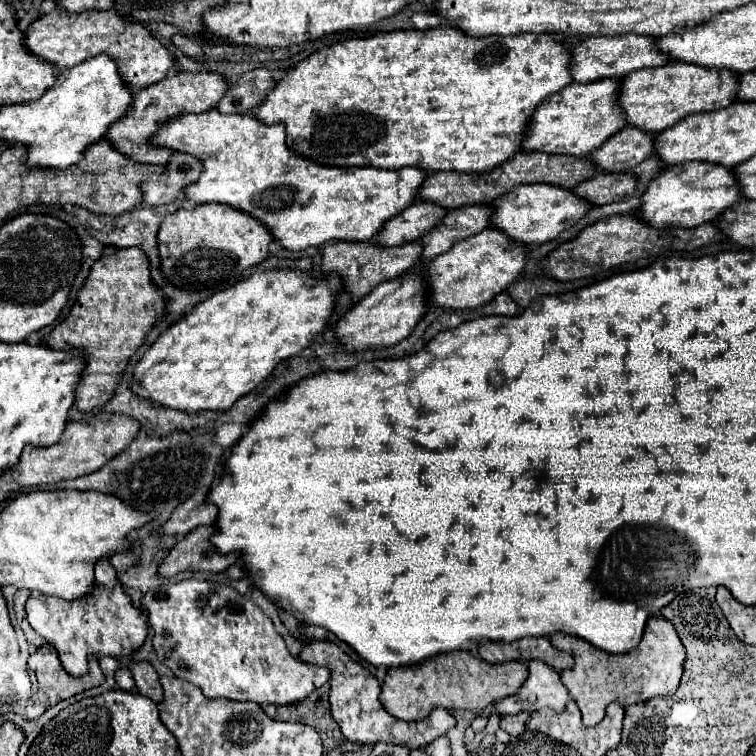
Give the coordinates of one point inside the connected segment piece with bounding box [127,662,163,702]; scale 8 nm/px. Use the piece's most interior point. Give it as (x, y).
(146, 678)

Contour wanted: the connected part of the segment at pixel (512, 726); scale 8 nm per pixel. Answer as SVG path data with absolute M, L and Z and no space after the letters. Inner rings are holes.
M521 712L521 714L513 714L513 716L501 716L499 728L503 728L505 732L509 732L511 736L521 736L525 732L525 722L527 722L529 714Z

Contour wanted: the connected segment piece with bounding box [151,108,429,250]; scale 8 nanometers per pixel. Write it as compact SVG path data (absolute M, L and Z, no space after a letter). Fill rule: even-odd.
M209 110L209 112L201 112L201 114L185 114L185 116L179 116L175 118L173 122L167 122L165 126L159 128L159 132L151 138L153 144L159 144L159 146L167 146L171 150L179 150L179 152L187 152L187 154L193 154L193 156L199 156L205 164L205 172L203 176L199 178L197 184L191 184L189 188L185 188L185 198L187 200L193 200L197 204L205 204L205 202L223 202L223 204L229 204L229 206L235 206L235 208L241 208L245 210L247 214L259 218L263 224L269 226L269 230L273 232L275 240L281 242L281 246L289 248L289 250L305 250L309 246L321 246L323 242L327 240L373 240L383 224L387 220L391 220L391 216L397 216L399 212L403 212L407 206L411 206L415 202L415 188L419 188L419 184L423 184L423 180L427 178L429 172L421 172L419 168L401 168L401 170L379 170L379 168L369 168L369 166L347 166L347 168L339 168L339 166L321 166L321 164L315 164L313 160L307 160L305 156L299 156L297 152L293 152L289 146L287 146L287 140L285 140L285 124L279 122L279 124L273 124L273 126L267 126L263 122L259 122L255 116L249 116L249 114L223 114L223 112L215 112Z

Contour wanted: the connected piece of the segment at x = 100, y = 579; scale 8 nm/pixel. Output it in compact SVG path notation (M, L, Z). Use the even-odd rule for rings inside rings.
M99 558L95 562L95 584L91 594L81 600L59 600L57 596L31 594L27 600L27 620L31 628L43 636L51 646L55 646L63 668L73 676L83 676L87 672L89 654L105 656L127 656L137 650L147 636L147 616L133 606L131 598L123 592L117 582L117 572L109 558Z

